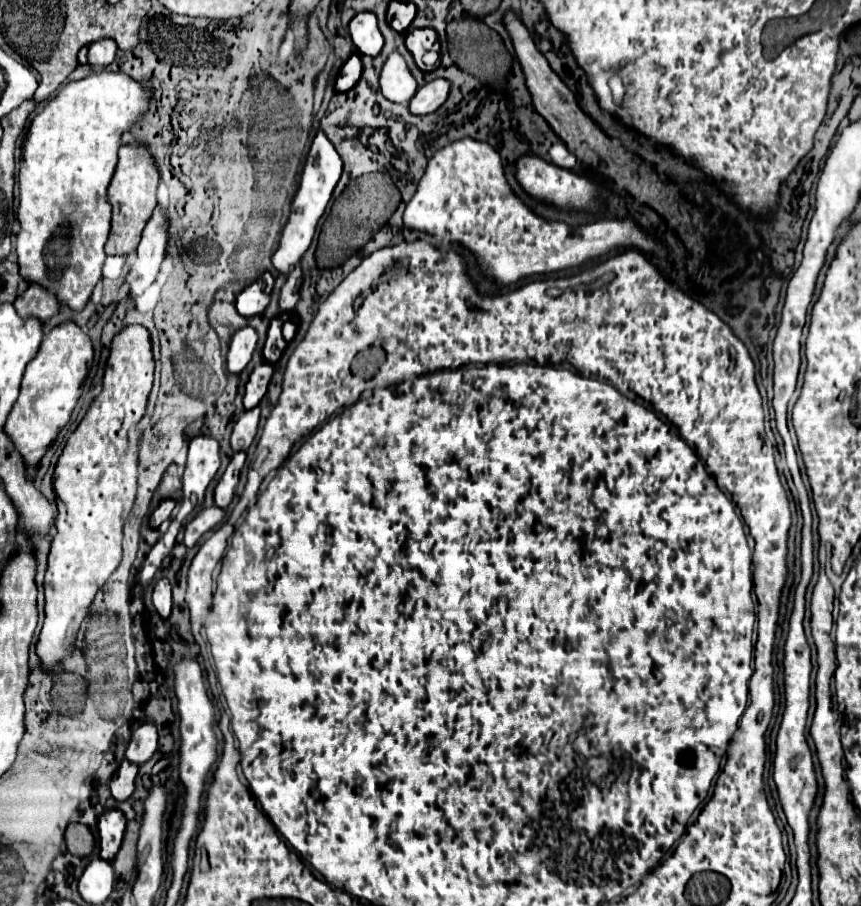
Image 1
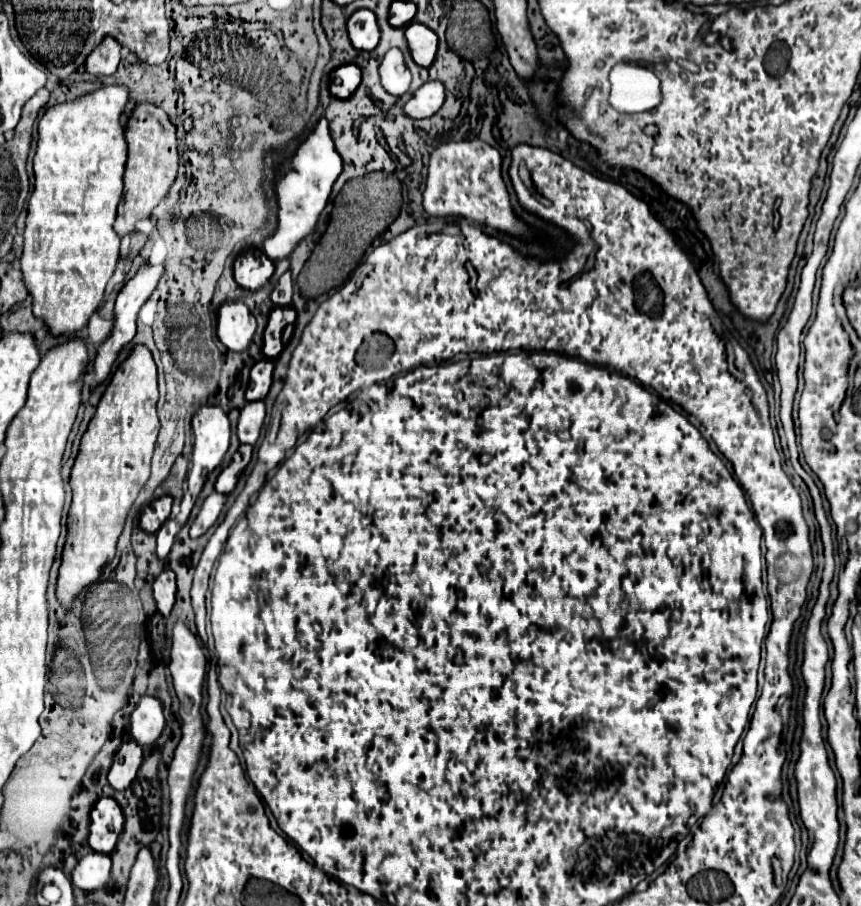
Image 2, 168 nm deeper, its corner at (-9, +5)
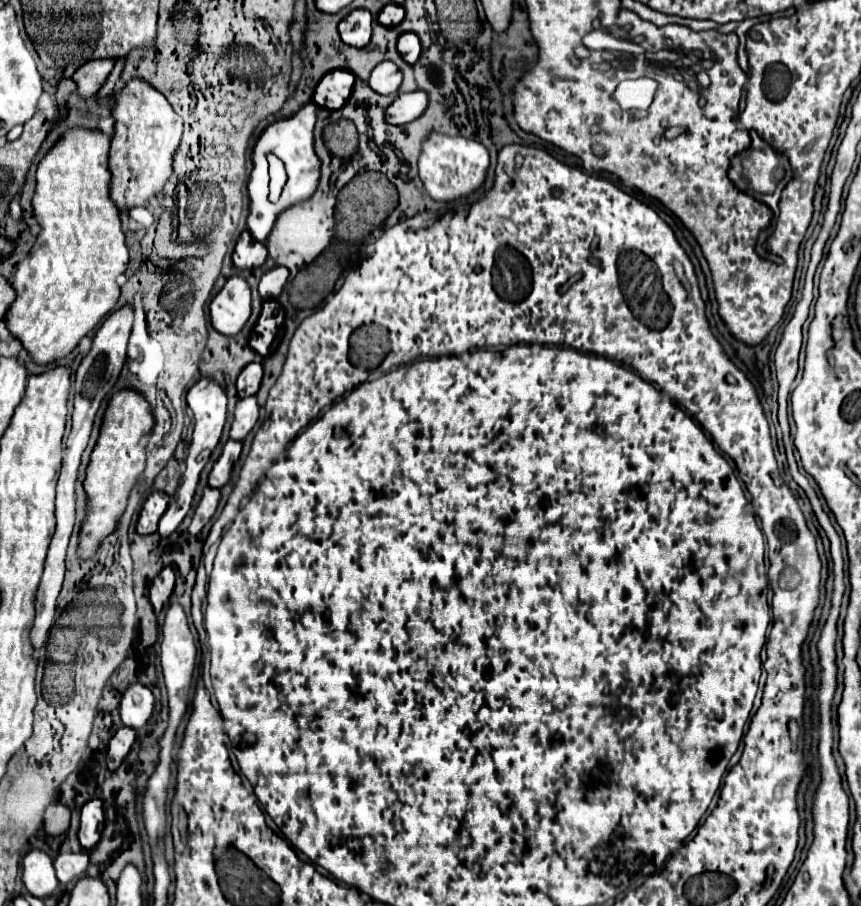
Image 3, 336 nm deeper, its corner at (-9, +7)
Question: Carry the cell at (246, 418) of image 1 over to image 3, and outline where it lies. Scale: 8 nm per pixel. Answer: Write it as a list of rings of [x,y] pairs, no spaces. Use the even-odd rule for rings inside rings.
[[[247,397],[247,399],[239,399],[239,403],[235,405],[235,417],[229,429],[229,437],[235,441],[245,439],[245,435],[255,427],[259,417],[259,405],[255,397]]]

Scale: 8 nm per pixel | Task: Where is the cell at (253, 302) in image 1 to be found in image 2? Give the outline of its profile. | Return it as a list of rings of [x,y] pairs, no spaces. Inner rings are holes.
[[[245,251],[235,261],[235,281],[245,291],[257,291],[273,277],[275,263],[261,251]]]

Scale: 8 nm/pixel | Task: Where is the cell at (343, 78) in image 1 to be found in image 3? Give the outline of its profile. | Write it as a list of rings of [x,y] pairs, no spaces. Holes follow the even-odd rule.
[[[345,69],[343,71],[331,71],[319,81],[315,95],[313,95],[313,103],[323,107],[323,109],[337,111],[349,99],[353,83],[355,83],[355,77],[349,71],[345,71]]]

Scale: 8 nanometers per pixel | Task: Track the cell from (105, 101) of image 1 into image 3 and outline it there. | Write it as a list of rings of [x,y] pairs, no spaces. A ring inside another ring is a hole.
[[[75,127],[57,141],[37,169],[37,189],[33,197],[33,213],[41,225],[41,233],[27,257],[15,271],[15,301],[5,313],[7,329],[23,343],[23,349],[39,365],[49,365],[69,355],[77,343],[95,329],[95,325],[113,311],[119,301],[119,285],[115,279],[125,273],[129,253],[121,229],[119,209],[109,197],[109,141],[111,137],[97,129]]]

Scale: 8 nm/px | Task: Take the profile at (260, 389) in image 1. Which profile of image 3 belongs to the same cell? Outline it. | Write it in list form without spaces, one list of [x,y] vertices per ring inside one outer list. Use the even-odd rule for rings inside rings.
[[[249,363],[237,377],[237,395],[239,397],[255,395],[259,391],[261,379],[263,379],[263,367],[259,363]]]

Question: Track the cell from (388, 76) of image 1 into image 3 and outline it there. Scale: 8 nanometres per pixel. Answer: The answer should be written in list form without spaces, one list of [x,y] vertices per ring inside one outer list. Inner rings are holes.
[[[383,61],[371,71],[369,87],[379,95],[391,95],[391,93],[397,93],[401,79],[403,79],[403,75],[397,69],[397,65],[391,61]]]

